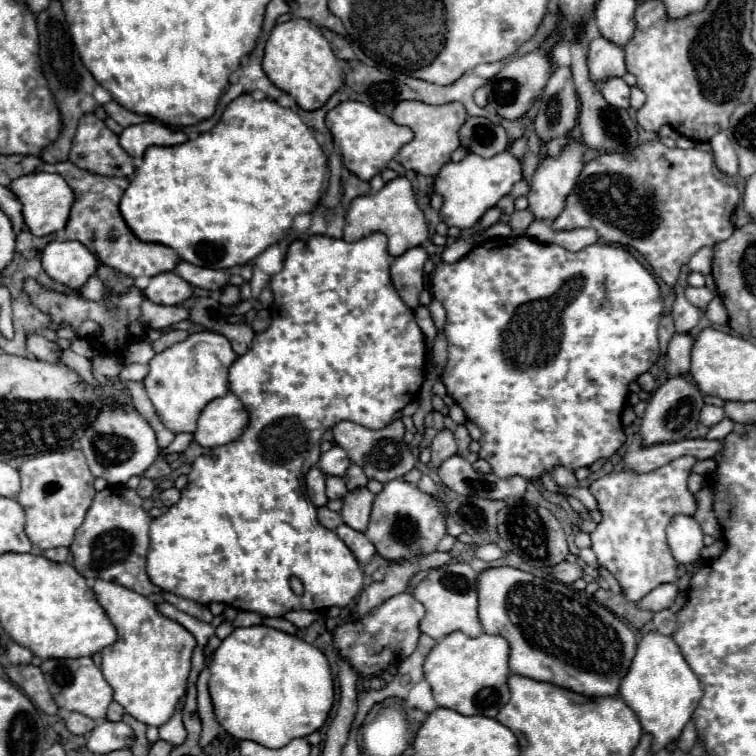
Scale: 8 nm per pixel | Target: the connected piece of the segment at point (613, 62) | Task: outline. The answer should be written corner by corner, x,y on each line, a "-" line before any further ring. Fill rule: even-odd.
596,37
588,45
588,71
590,79
596,85
602,85
606,79
624,77
624,49
606,41
604,37

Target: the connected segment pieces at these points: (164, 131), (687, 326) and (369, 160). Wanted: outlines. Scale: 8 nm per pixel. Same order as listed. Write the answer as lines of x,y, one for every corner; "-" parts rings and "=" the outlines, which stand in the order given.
158,121
130,125
120,135
120,145
132,157
142,157
150,145
180,145
184,141
188,141
184,131
170,129
=
686,299
682,301
674,301
672,307
672,319
676,325
676,333
688,333
700,319
700,309
696,309
692,303
688,303
=
344,101
326,115
326,125
334,143
340,147
342,163
362,181
370,181
376,173
382,173
404,143
412,141
412,129
396,125
390,117
360,101

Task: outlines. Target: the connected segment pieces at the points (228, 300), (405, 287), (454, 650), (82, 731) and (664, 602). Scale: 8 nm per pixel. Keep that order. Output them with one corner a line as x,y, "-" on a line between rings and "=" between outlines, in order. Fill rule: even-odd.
226,285
222,289
222,295
220,295
220,303
226,305
226,307
232,307
240,301
240,289
236,285
=
412,247
404,255
396,257
390,267
390,277
392,283
402,297
402,301
410,307
416,309
418,295
422,291
422,281
424,281
424,263
428,259
428,253
424,247
=
454,631
434,645
424,663
424,679
430,683
436,703
462,715
496,717
498,709
510,699
506,685
508,675
508,641
488,633
466,637
464,633
=
68,713
64,723
66,723
66,729
74,735
86,735
94,727
94,721
82,713
=
662,583
662,585
658,585
656,589
652,589
648,595
644,595
636,605
638,605
638,609
642,609
642,611
652,611
652,613
656,613
656,611
662,611
662,609
668,609
668,607
672,605
672,601
674,601
676,595
678,595
676,585
672,585
672,583

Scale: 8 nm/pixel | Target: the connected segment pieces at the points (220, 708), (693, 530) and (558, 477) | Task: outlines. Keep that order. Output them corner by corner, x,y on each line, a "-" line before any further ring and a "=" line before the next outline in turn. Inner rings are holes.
266,625
236,627
220,643
210,663
208,689
216,719
226,733
270,749
318,731
334,703
334,683
324,653
296,635
=
676,515
676,519
672,519
666,529
666,535
672,557
678,565
694,565
700,559
700,551
704,547
704,533
692,517
=
554,467
552,479
554,479
558,485
562,485
562,487
580,487
578,479
574,477
574,473
568,471
568,469
564,469
564,467

